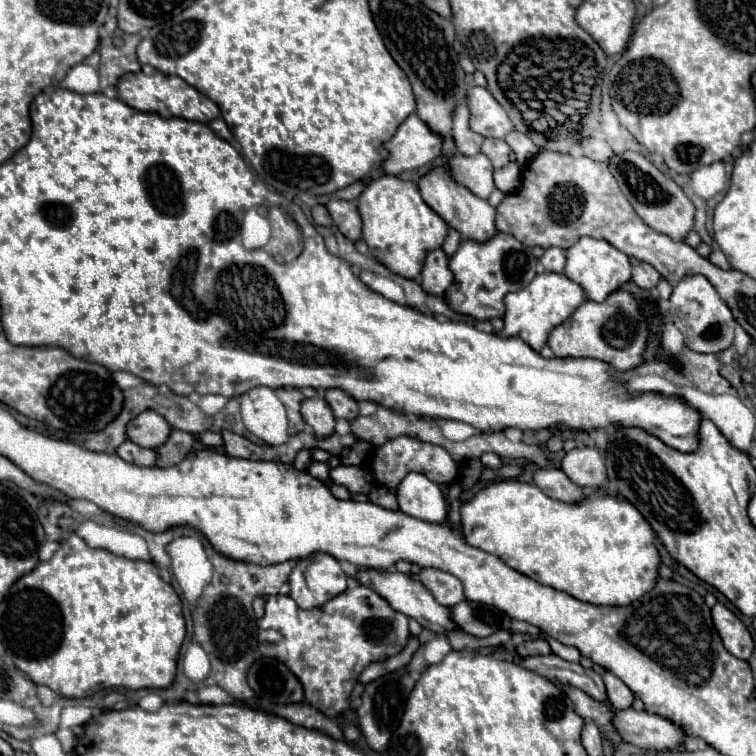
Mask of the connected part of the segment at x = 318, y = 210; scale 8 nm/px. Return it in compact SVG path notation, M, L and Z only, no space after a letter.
M314 205L310 211L312 211L312 219L314 219L316 225L326 225L326 227L332 225L332 219L330 219L330 215L328 215L324 205Z

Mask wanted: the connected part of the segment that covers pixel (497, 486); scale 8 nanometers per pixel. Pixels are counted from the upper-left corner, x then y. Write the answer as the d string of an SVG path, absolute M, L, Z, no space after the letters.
M516 479L496 481L480 489L470 501L460 505L460 525L468 545L484 549L500 557L508 567L548 585L570 597L592 605L630 605L654 587L658 577L660 557L654 545L654 531L648 521L628 501L618 501L614 495L600 493L594 499L570 505L548 497L532 483Z

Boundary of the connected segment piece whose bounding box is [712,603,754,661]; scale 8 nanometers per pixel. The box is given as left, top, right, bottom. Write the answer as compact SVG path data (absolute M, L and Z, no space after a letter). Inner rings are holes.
M716 603L712 607L712 621L714 621L718 635L722 637L724 647L734 657L748 661L752 651L754 651L754 641L752 641L750 631L746 629L746 625L730 609L726 609L722 603Z

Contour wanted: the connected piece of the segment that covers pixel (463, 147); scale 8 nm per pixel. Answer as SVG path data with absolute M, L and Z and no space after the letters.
M466 99L458 103L456 111L454 111L454 141L456 141L456 149L460 151L460 155L476 155L480 151L482 139L478 133L470 131L468 127L468 107L466 107Z

